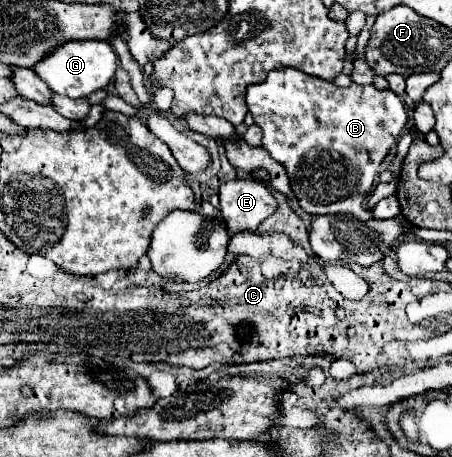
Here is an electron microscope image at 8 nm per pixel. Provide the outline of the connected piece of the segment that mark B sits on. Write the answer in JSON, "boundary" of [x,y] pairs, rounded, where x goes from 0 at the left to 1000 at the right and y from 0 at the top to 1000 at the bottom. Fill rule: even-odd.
{"boundary":[[[655,149],[606,153],[575,184],[553,184],[544,201],[549,241],[562,254],[562,267],[580,280],[580,324],[597,333],[597,341],[619,354],[642,389],[642,411],[659,433],[659,446],[673,464],[704,468],[805,468],[805,438],[823,416],[827,389],[836,381],[841,354],[863,333],[867,315],[885,298],[885,284],[903,267],[903,241],[889,219],[867,197],[832,197],[827,188],[774,184],[770,193],[752,193],[739,179],[699,175],[699,166],[681,166]],[[712,337],[735,346],[730,359],[712,354]]]}

